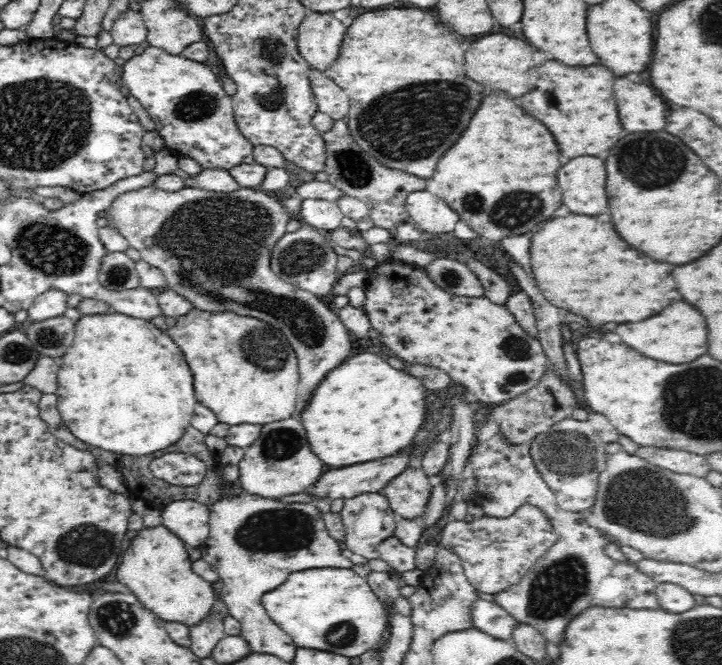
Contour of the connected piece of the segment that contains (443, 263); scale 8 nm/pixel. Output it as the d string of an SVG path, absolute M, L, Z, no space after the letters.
M436 257L421 267L436 288L459 297L482 297L483 288L476 275L460 261Z

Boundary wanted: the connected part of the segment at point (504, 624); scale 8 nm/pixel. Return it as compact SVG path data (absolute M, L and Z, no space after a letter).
M483 599L474 604L472 621L476 629L503 641L510 641L521 624L496 600Z

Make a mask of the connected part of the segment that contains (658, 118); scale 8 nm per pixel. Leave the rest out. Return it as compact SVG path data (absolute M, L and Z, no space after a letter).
M616 78L612 90L622 124L628 132L654 132L664 128L666 104L650 86L634 84L628 78Z

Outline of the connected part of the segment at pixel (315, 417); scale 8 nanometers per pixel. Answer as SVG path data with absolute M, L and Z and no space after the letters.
M374 349L334 368L314 394L304 418L314 452L330 466L346 466L406 452L428 414L428 388L422 378L392 368Z

